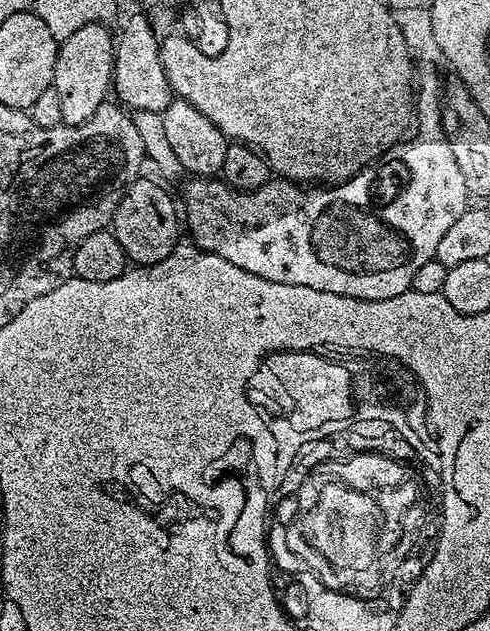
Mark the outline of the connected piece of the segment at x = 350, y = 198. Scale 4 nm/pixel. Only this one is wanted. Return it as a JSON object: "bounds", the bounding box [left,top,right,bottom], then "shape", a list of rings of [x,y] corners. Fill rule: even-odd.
{"bounds":[181,70,469,302],"shape":[[[431,70],[425,71],[420,78],[418,75],[413,110],[417,115],[417,122],[419,118],[419,135],[412,142],[403,140],[392,146],[385,155],[386,161],[379,164],[384,164],[384,166],[375,164],[365,166],[345,182],[331,185],[315,184],[308,188],[306,185],[286,180],[269,180],[261,188],[244,192],[235,190],[222,180],[192,177],[187,180],[191,182],[187,182],[183,186],[183,202],[181,198],[181,210],[185,215],[185,230],[186,233],[187,230],[191,233],[188,234],[190,241],[203,249],[205,253],[221,256],[221,260],[229,260],[229,264],[237,264],[237,268],[241,268],[245,272],[253,272],[253,276],[261,276],[261,280],[273,280],[273,284],[293,284],[301,288],[317,288],[317,292],[333,292],[337,296],[355,298],[358,302],[361,300],[389,300],[393,296],[401,296],[405,291],[411,289],[411,281],[413,276],[417,274],[417,268],[421,268],[421,264],[429,264],[434,259],[437,243],[441,241],[441,236],[445,236],[445,232],[457,220],[457,216],[461,216],[461,212],[465,212],[469,208],[465,176],[461,176],[461,171],[457,169],[457,160],[453,160],[453,152],[449,152],[449,144],[443,137],[441,78],[438,78]],[[399,173],[407,174],[407,183],[404,186],[395,186],[399,182],[399,178],[395,174]]]}

